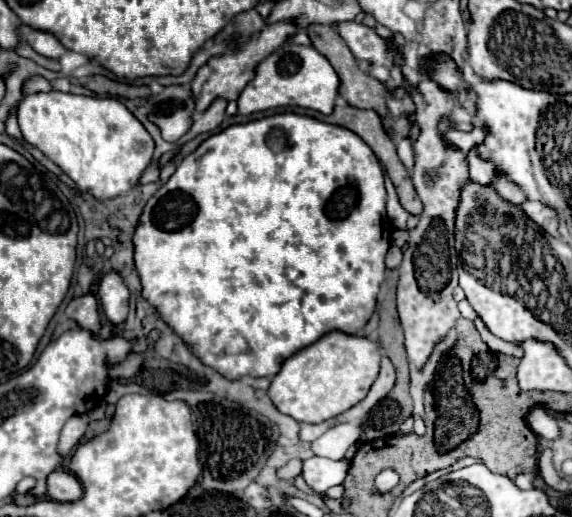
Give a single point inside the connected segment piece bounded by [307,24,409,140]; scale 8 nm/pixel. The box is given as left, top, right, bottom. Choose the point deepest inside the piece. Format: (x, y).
(359, 89)

